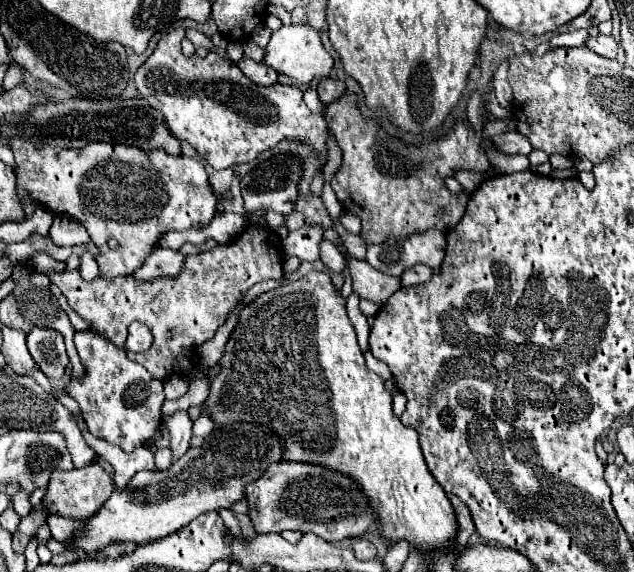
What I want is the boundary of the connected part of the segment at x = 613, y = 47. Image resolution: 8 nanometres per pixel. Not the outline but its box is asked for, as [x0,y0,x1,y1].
[585,35,617,59]

